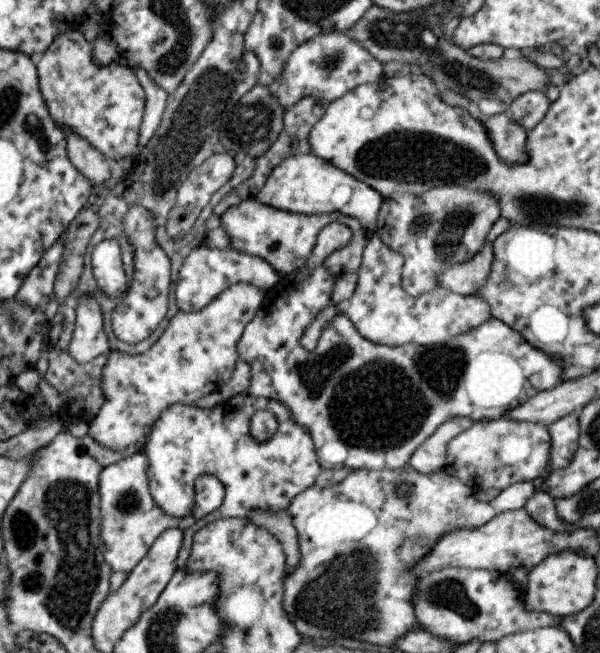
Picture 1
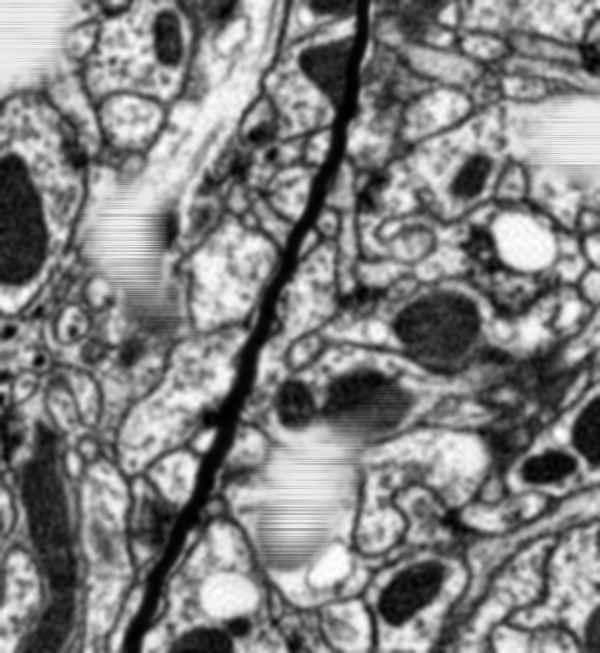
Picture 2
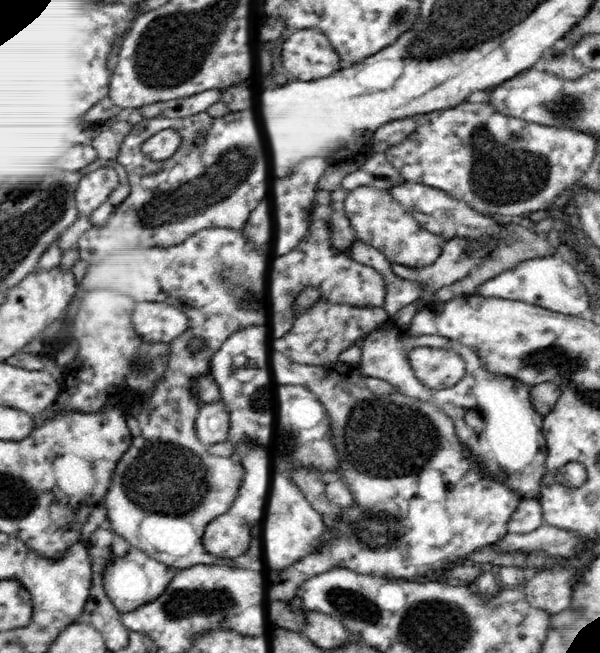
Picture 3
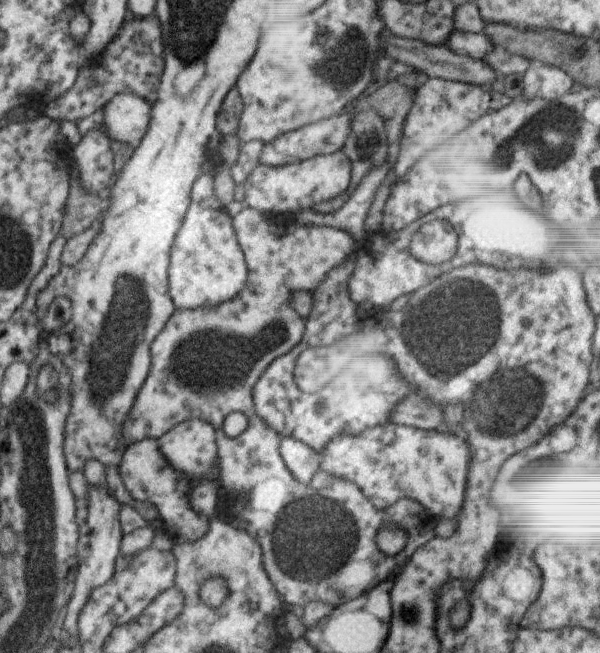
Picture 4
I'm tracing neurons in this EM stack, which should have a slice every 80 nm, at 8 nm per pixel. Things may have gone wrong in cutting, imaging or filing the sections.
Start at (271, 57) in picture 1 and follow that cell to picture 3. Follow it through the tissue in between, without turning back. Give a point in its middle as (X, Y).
(599, 102)

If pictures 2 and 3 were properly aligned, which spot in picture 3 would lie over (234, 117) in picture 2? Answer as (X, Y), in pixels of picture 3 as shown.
(383, 118)

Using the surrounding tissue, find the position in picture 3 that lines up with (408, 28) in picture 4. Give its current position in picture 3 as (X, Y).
(583, 200)

